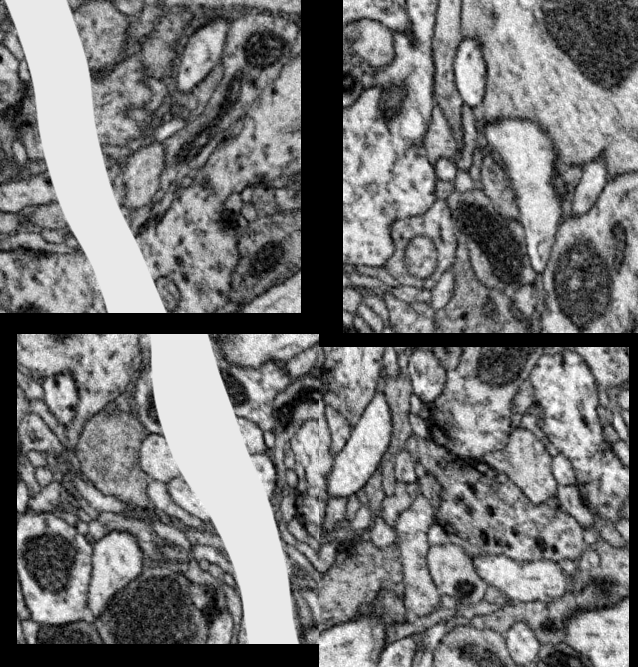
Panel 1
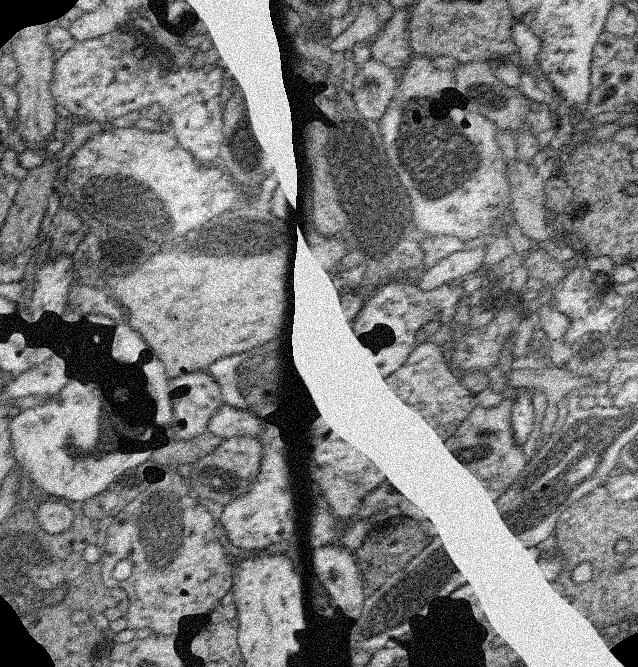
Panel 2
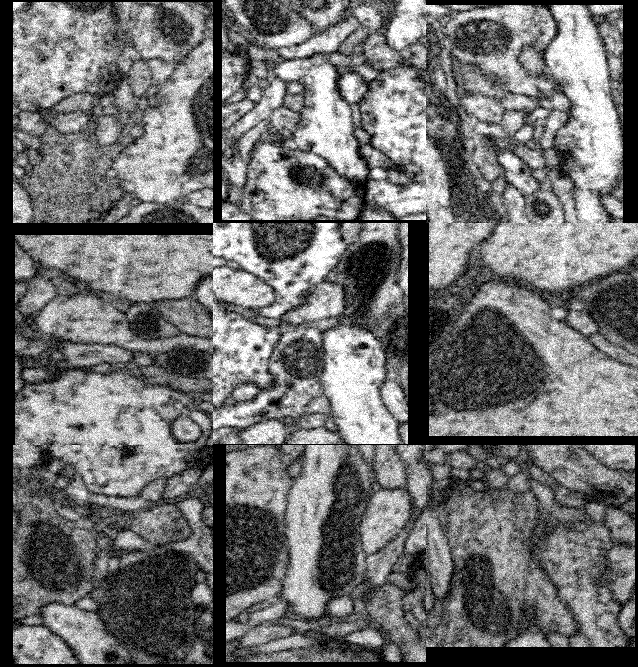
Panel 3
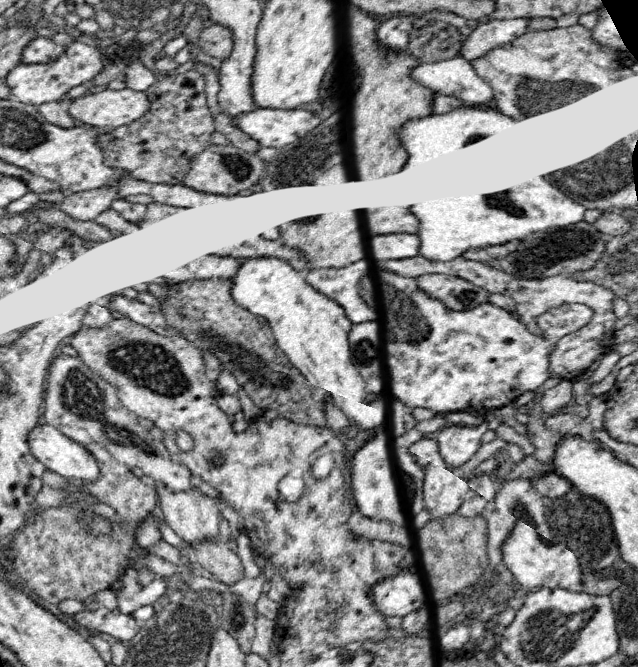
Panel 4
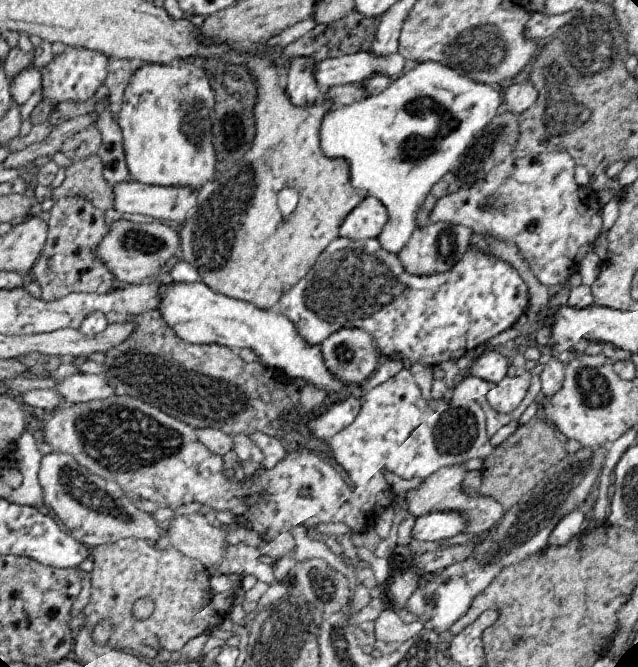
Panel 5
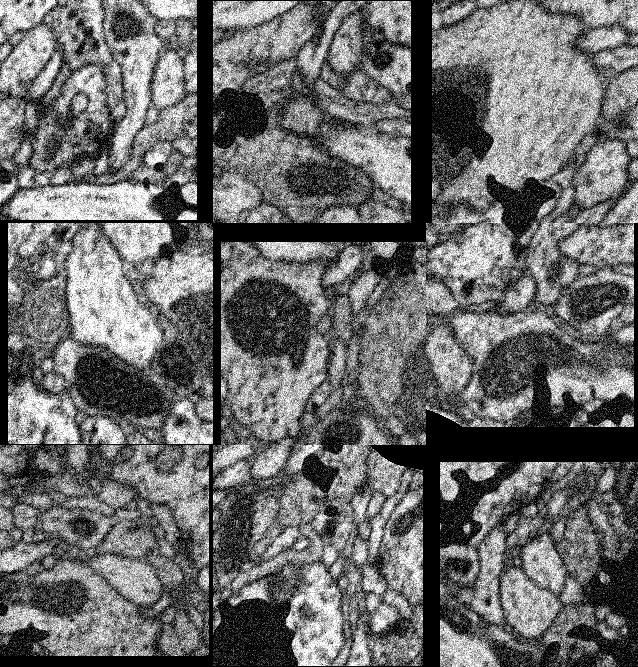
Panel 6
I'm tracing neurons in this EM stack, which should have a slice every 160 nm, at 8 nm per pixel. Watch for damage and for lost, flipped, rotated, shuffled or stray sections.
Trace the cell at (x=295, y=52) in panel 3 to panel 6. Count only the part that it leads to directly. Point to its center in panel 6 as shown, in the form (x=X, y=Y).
(x=13, y=432)

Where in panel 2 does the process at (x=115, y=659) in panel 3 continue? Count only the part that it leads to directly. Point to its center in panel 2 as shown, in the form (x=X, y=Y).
(x=323, y=593)

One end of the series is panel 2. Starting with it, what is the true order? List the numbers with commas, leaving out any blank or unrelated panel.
2, 5, 4, 1, 6, 3

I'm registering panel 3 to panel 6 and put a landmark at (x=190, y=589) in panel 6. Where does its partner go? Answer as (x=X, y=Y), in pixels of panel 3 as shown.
(x=133, y=90)

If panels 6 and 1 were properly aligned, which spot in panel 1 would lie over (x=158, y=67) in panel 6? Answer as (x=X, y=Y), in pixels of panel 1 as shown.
(x=456, y=579)

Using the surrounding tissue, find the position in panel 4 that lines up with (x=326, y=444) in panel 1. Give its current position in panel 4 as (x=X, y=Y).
(x=113, y=339)

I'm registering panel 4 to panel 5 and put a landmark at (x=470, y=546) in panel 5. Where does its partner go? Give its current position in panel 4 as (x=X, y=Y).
(x=392, y=622)

